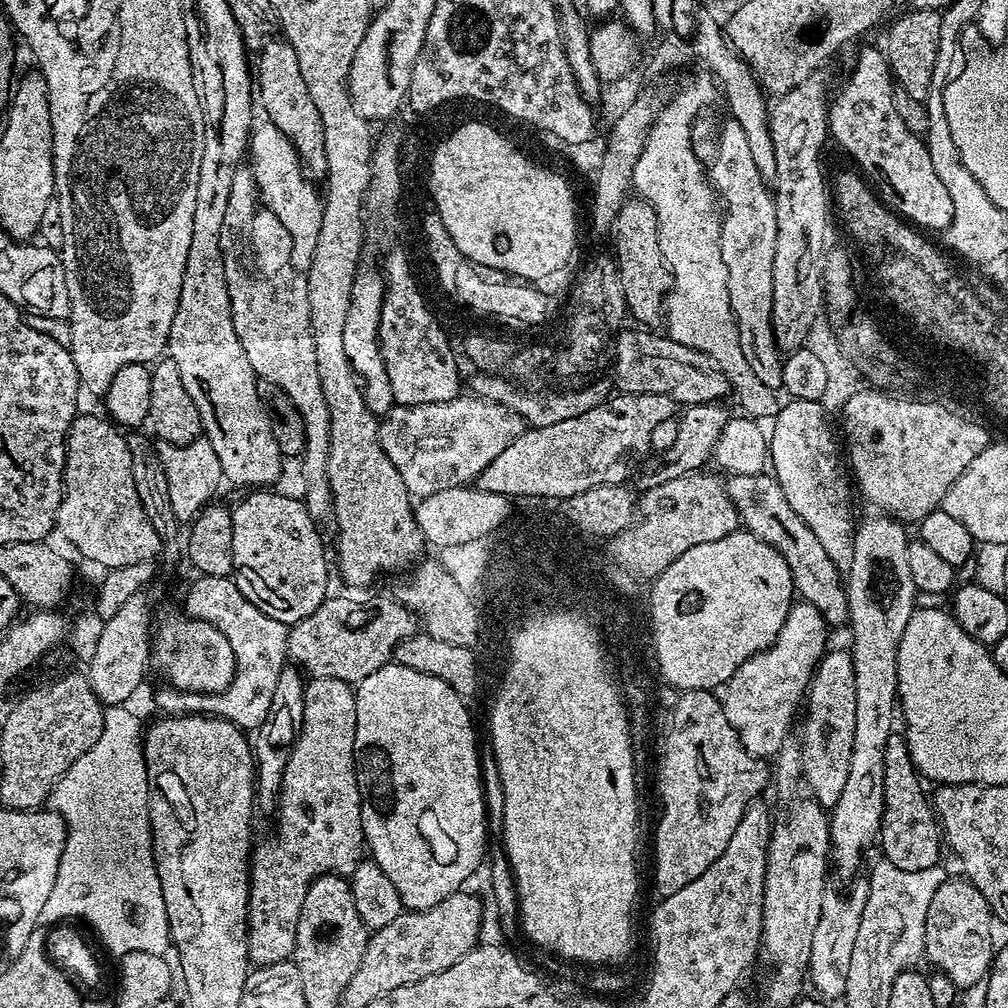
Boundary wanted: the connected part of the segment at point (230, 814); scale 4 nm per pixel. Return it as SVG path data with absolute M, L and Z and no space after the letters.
M189 714L186 716L164 716L157 724L149 726L143 733L144 764L148 768L148 821L152 827L152 854L156 857L156 873L162 886L162 898L166 902L168 935L171 947L180 955L178 974L240 974L240 984L246 986L250 971L248 958L248 874L250 857L254 847L252 840L252 811L258 805L256 791L256 757L253 745L246 737L245 729L223 720L221 716Z

